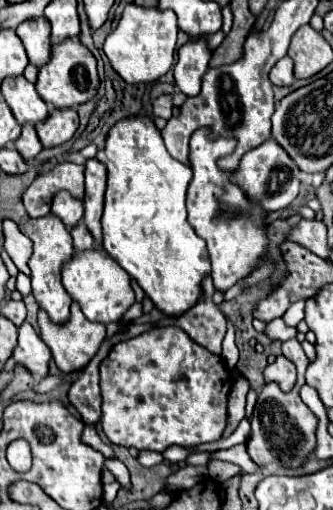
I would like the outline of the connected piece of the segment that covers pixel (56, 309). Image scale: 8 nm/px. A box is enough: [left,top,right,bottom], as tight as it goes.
[20,213,74,323]

